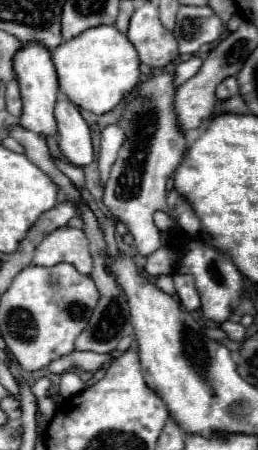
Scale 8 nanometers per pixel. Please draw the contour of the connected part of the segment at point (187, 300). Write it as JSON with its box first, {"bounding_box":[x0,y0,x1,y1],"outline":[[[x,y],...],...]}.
{"bounding_box":[173,273,199,311],"outline":[[[175,273],[173,279],[175,279],[175,291],[177,291],[177,297],[179,297],[181,305],[183,305],[187,311],[199,309],[199,293],[197,293],[197,289],[195,289],[193,277]]]}

